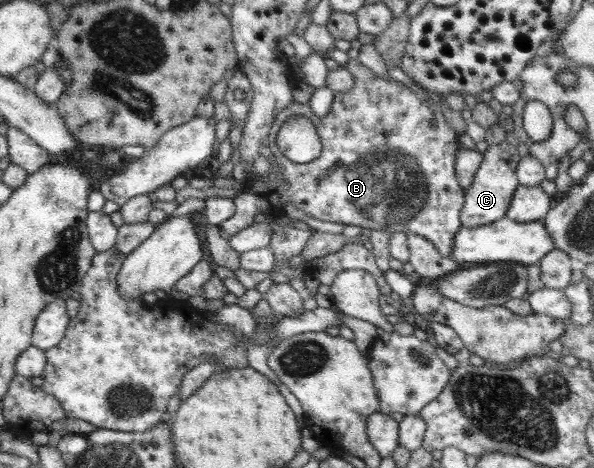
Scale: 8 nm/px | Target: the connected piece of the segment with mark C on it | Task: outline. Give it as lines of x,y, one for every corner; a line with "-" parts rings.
507,141
487,147
482,162
475,172
473,182
464,193
465,203
460,211
463,226
482,226
507,215
511,199
520,185
516,177
516,167
520,158
516,146

